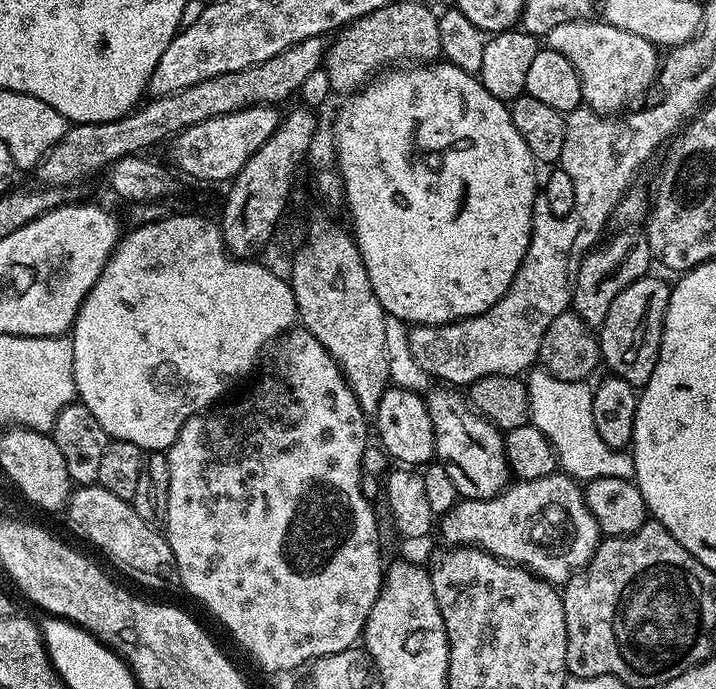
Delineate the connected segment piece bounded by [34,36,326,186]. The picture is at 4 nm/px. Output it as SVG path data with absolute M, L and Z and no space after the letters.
M325 37L306 38L282 50L282 54L274 54L274 58L252 68L222 74L218 78L208 78L206 82L186 86L186 90L181 92L149 99L148 105L145 103L117 120L97 124L72 124L66 134L62 134L59 142L44 155L34 175L44 186L69 186L68 184L76 184L95 172L103 173L118 158L143 153L148 150L144 148L162 143L167 136L175 137L182 129L198 122L206 122L210 118L218 118L222 114L237 112L255 104L279 105L279 100L292 95L295 97L306 78L314 70L321 68L325 51Z

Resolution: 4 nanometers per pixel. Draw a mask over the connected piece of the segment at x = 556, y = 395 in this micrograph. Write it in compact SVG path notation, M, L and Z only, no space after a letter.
M532 370L527 373L528 401L530 410L528 415L534 427L548 437L552 443L552 449L556 452L559 467L567 475L577 482L587 482L594 478L622 478L632 480L636 475L634 462L627 451L606 446L598 435L598 429L594 427L594 414L592 413L593 385L583 380L560 380L557 376L551 376L547 370Z

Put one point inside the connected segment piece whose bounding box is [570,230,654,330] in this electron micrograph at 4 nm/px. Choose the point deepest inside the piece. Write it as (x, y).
(605, 271)

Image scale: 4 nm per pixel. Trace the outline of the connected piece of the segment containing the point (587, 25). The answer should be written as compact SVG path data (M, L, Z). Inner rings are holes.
M603 19L562 22L550 30L546 44L562 54L570 66L574 66L582 86L583 103L602 116L623 113L637 103L635 100L651 84L657 83L657 45L651 44L646 38L638 38L638 34L630 34L626 30L618 30L618 26L605 24Z

